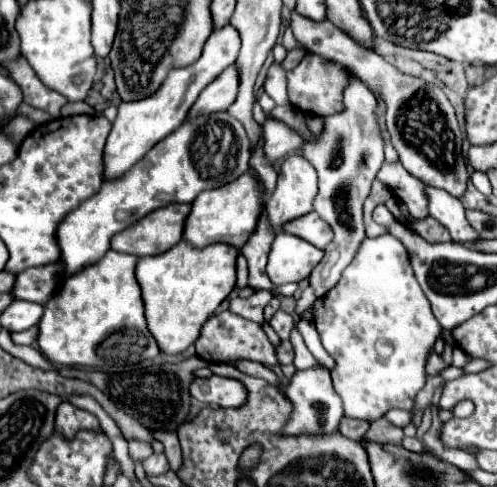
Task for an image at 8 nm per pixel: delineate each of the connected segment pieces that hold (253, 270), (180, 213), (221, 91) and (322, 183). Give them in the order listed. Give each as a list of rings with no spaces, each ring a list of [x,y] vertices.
[[[263,212],[257,232],[241,248],[241,254],[247,258],[247,264],[249,264],[249,288],[253,288],[255,292],[257,290],[269,290],[273,296],[293,296],[297,290],[297,284],[273,286],[265,274],[267,254],[271,250],[273,238],[275,236],[273,236],[273,232],[269,232],[269,222],[265,220],[265,212]]]
[[[169,204],[159,208],[127,230],[115,234],[111,238],[111,248],[137,258],[167,252],[183,238],[183,226],[189,212],[191,204]]]
[[[227,66],[197,98],[193,108],[189,110],[189,116],[209,114],[217,110],[227,110],[239,92],[239,72],[237,66]]]
[[[351,78],[351,84],[345,88],[345,110],[325,118],[325,128],[319,134],[315,144],[305,142],[303,156],[319,174],[319,194],[315,200],[315,212],[333,228],[335,238],[325,248],[323,260],[315,266],[309,276],[309,284],[315,290],[317,298],[323,298],[337,282],[341,272],[353,262],[363,238],[363,202],[369,194],[371,182],[377,176],[377,168],[383,164],[383,140],[379,136],[375,120],[375,96],[359,80]]]

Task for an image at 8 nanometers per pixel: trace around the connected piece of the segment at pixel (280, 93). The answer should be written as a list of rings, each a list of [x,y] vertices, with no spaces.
[[[273,62],[267,70],[267,78],[265,78],[265,92],[275,100],[277,106],[285,106],[289,104],[289,98],[287,98],[287,80],[285,80],[285,68],[279,64],[279,62]]]

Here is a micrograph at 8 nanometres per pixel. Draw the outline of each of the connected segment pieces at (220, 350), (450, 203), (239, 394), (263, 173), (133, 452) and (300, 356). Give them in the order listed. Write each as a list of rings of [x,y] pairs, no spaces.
[[[229,310],[215,314],[205,322],[205,326],[201,328],[201,334],[195,342],[195,348],[197,348],[197,354],[205,362],[233,362],[233,360],[245,358],[245,360],[261,362],[263,366],[269,366],[269,368],[279,366],[275,346],[269,342],[263,328],[259,324],[253,324],[249,320],[241,320],[239,316],[233,316],[233,312],[229,312]]]
[[[427,188],[427,196],[429,196],[429,216],[439,220],[449,230],[453,242],[463,244],[463,242],[481,240],[481,236],[467,222],[465,208],[457,198],[437,188]]]
[[[221,376],[193,380],[189,394],[203,404],[217,404],[223,408],[239,408],[245,404],[245,386],[237,380]]]
[[[261,136],[261,142],[257,144],[257,148],[255,148],[253,156],[251,156],[249,166],[253,166],[253,170],[255,170],[255,172],[259,174],[259,178],[261,178],[261,182],[263,182],[267,194],[271,194],[273,188],[275,188],[275,182],[277,182],[277,172],[275,172],[273,164],[265,158],[265,152],[263,152],[263,140],[265,140],[265,138]]]
[[[129,440],[129,456],[133,458],[133,460],[139,460],[139,462],[143,462],[147,456],[151,456],[153,454],[153,450],[151,450],[151,446],[147,444],[147,442],[141,442],[141,440]]]
[[[297,328],[291,332],[291,342],[295,346],[295,362],[293,364],[295,364],[297,370],[307,370],[307,368],[317,366],[317,360],[311,356],[311,352],[307,350],[307,346],[303,344],[303,338],[297,332]]]

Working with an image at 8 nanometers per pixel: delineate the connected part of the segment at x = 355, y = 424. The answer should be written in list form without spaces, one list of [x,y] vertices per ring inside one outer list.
[[[343,418],[341,420],[341,426],[339,426],[339,432],[343,432],[343,436],[345,438],[349,438],[349,440],[361,440],[361,436],[367,432],[367,428],[369,428],[369,422],[365,422],[365,420],[351,420],[351,418]]]

